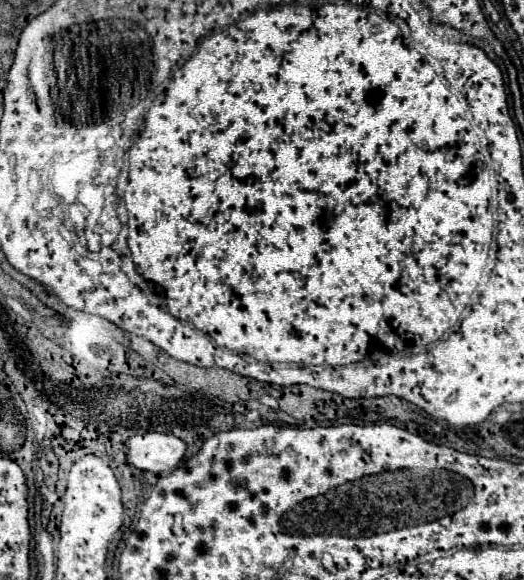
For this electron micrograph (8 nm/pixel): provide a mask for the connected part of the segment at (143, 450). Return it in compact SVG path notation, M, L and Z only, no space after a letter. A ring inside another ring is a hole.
M153 431L145 435L133 435L131 439L127 439L125 451L127 465L141 471L167 473L181 463L185 455L185 443L173 435Z

